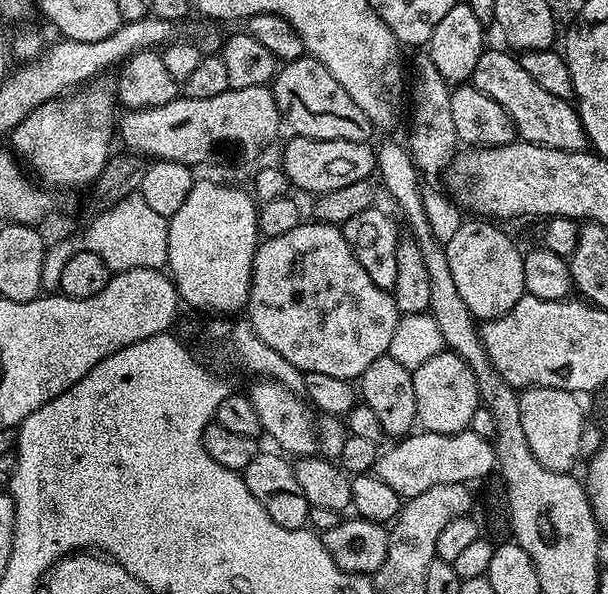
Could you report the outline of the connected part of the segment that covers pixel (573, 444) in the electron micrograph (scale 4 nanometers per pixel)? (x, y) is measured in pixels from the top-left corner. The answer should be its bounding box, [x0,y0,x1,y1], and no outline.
[519,386,586,473]

